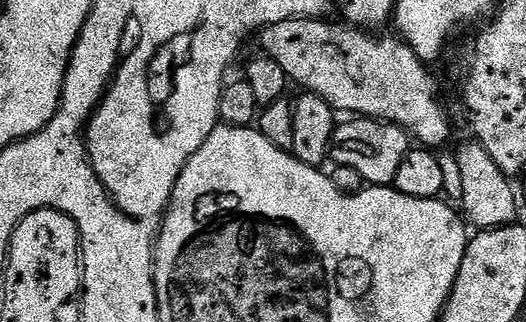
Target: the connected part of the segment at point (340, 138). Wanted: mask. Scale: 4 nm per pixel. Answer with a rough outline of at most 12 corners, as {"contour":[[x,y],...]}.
{"contour":[[352,117],[332,134],[331,162],[373,187],[395,184],[407,130]]}

